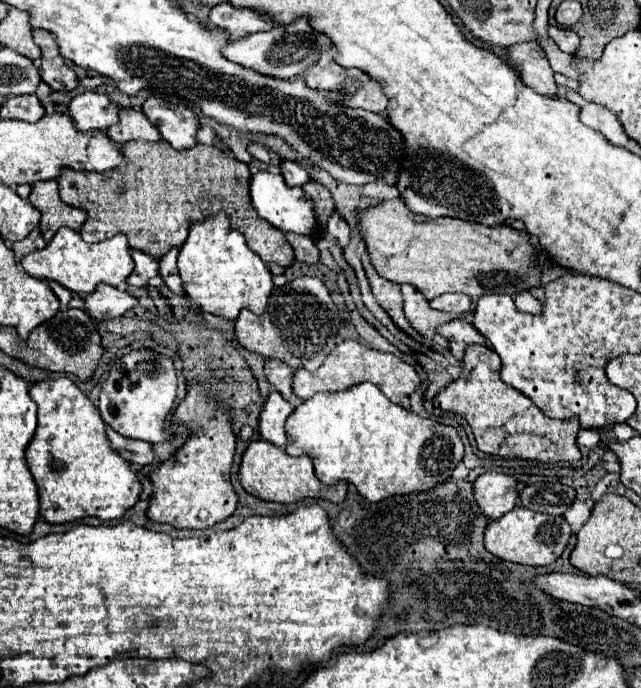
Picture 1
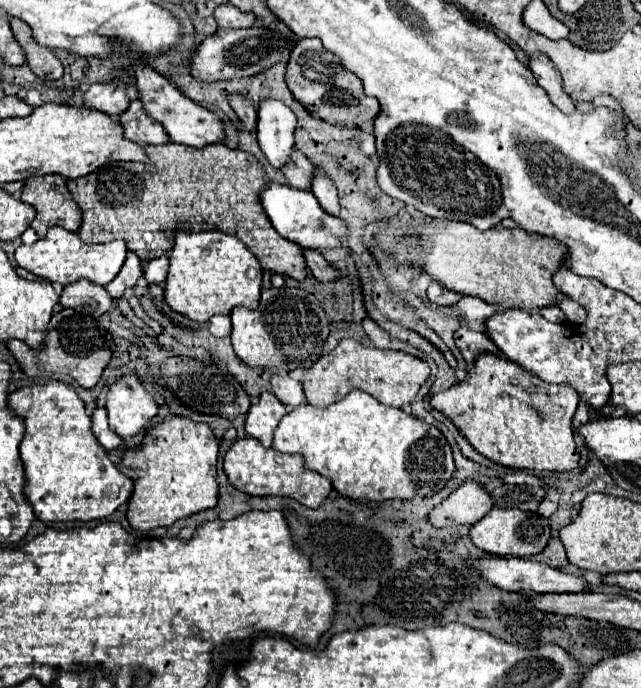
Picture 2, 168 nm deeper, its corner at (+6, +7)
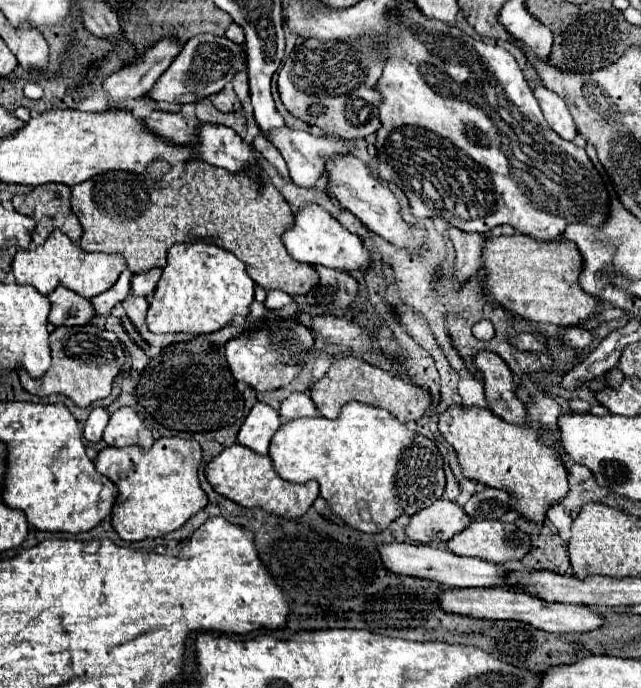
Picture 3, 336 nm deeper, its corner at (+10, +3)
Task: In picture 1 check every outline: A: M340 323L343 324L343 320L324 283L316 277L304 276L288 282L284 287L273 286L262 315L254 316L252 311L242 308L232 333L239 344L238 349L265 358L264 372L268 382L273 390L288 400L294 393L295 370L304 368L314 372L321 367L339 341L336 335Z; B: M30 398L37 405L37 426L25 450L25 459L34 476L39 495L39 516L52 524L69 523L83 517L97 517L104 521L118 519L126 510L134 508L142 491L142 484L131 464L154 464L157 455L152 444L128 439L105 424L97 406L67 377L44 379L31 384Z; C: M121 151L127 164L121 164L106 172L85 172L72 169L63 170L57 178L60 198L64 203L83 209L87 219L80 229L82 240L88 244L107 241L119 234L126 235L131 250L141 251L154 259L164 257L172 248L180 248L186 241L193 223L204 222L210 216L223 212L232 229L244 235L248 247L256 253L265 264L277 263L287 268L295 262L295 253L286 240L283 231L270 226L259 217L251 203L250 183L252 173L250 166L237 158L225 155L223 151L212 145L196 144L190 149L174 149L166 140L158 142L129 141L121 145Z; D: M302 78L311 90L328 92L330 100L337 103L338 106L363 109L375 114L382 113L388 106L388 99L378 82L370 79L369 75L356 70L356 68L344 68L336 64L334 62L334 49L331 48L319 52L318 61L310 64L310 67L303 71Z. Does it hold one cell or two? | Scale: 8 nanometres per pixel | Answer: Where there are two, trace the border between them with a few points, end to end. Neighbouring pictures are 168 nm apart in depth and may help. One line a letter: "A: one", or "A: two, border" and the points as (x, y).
A: two, border (265, 359), (276, 359), (294, 370)
B: two, border (106, 424), (104, 432), (109, 444), (131, 463)
C: one
D: one

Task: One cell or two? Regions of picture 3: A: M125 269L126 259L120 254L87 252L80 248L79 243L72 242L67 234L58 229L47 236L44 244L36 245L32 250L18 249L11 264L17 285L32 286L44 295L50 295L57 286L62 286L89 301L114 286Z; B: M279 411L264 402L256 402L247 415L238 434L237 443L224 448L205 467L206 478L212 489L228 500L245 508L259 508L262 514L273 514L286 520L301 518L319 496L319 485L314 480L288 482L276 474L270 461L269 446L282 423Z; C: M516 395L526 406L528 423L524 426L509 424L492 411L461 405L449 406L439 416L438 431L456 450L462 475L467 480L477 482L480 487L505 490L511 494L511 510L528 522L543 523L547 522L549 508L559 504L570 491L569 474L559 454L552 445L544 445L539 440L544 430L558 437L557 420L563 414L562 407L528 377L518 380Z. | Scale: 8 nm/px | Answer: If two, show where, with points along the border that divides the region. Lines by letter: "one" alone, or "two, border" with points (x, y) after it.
A: one
B: two, border (236, 443), (251, 449), (266, 455)
C: one

